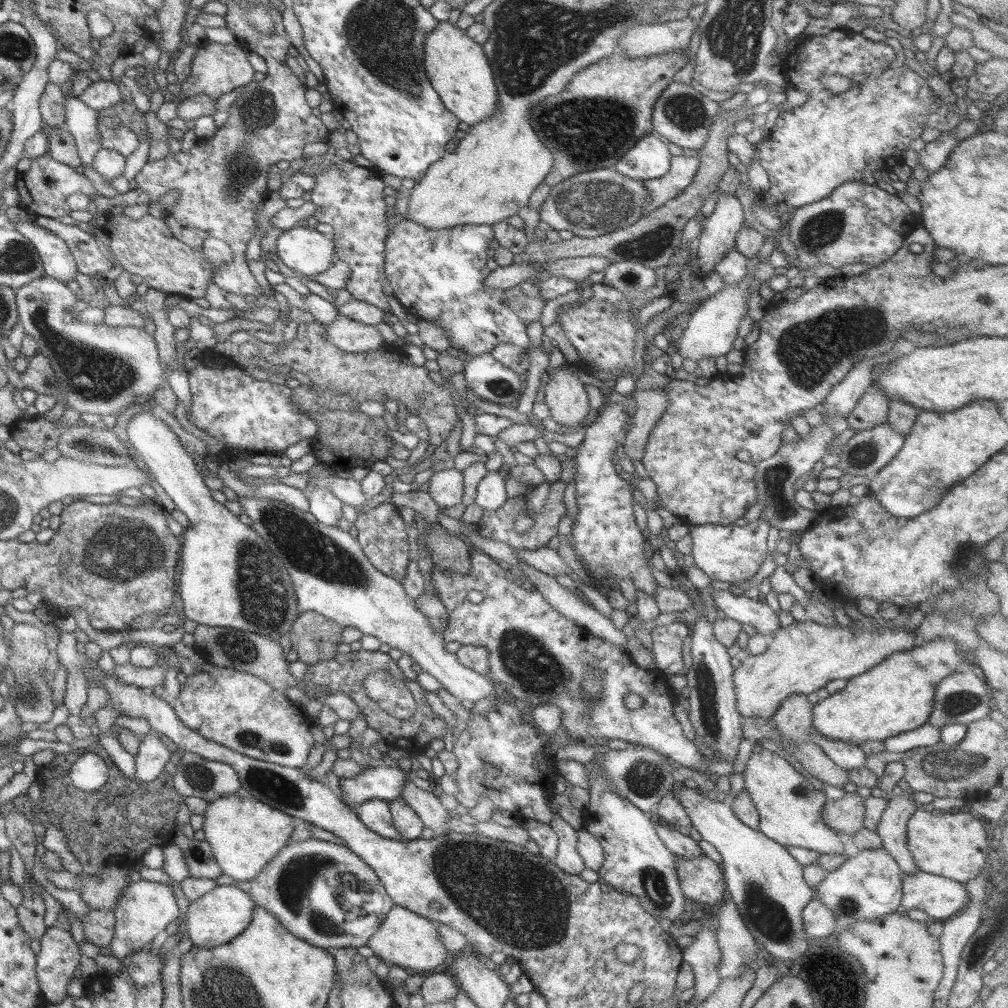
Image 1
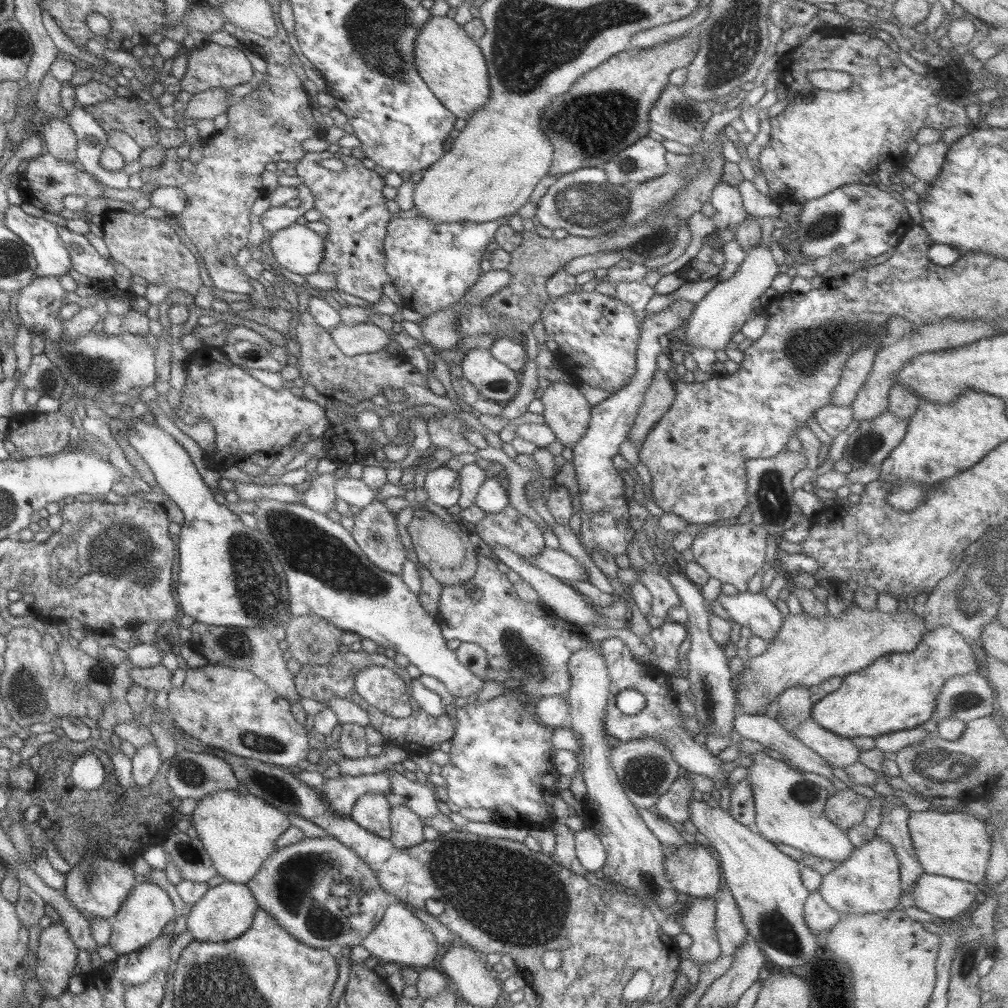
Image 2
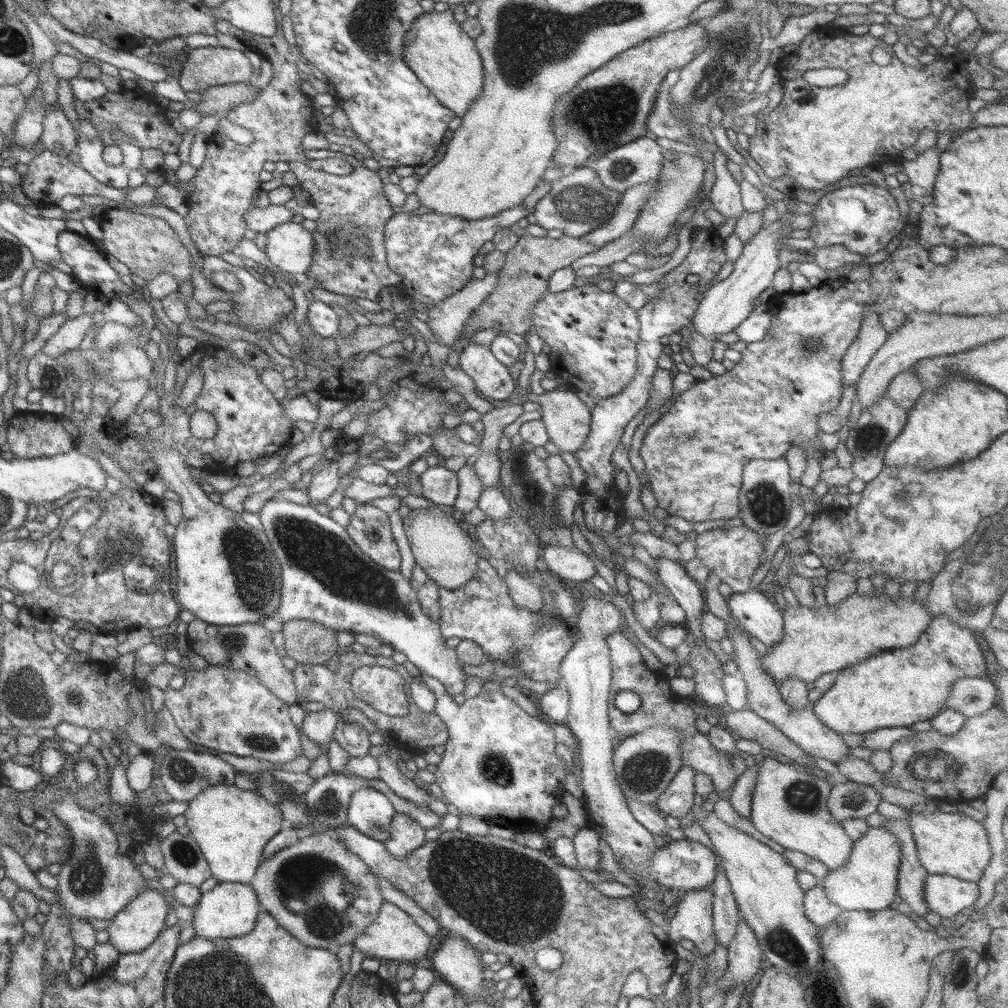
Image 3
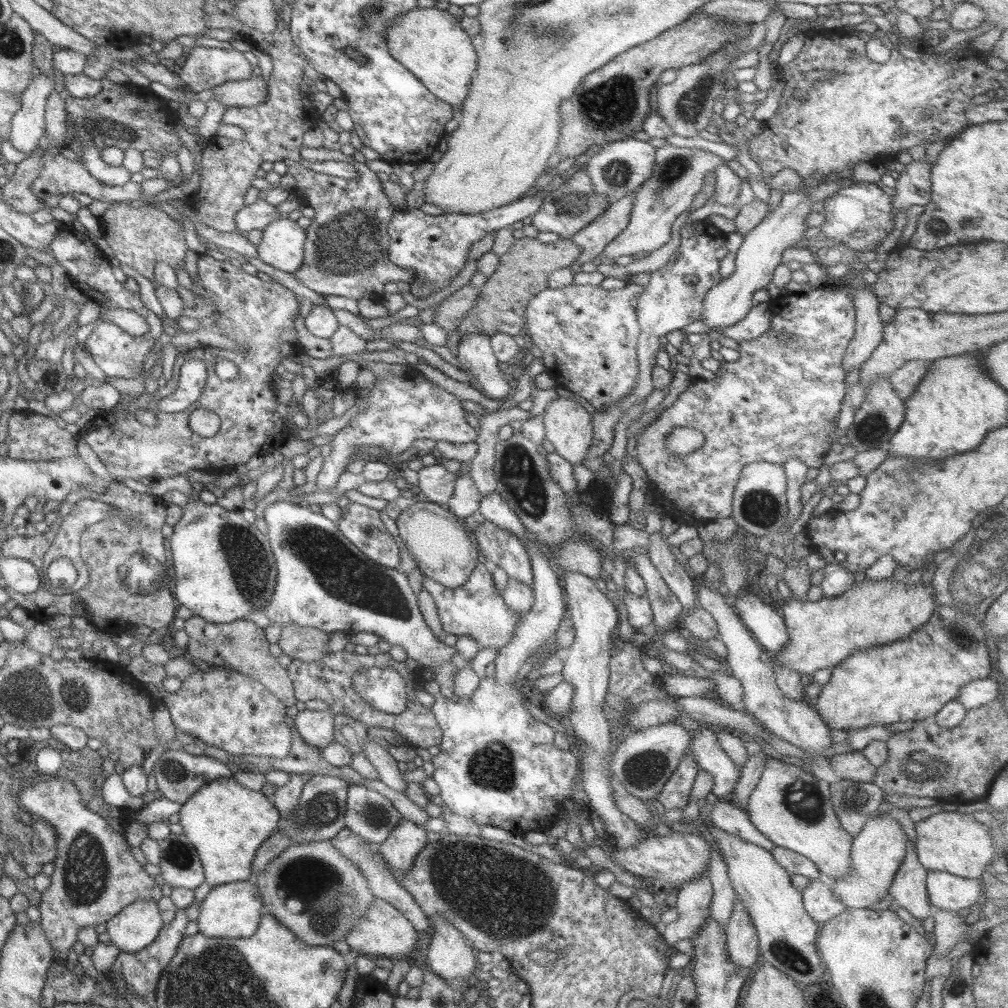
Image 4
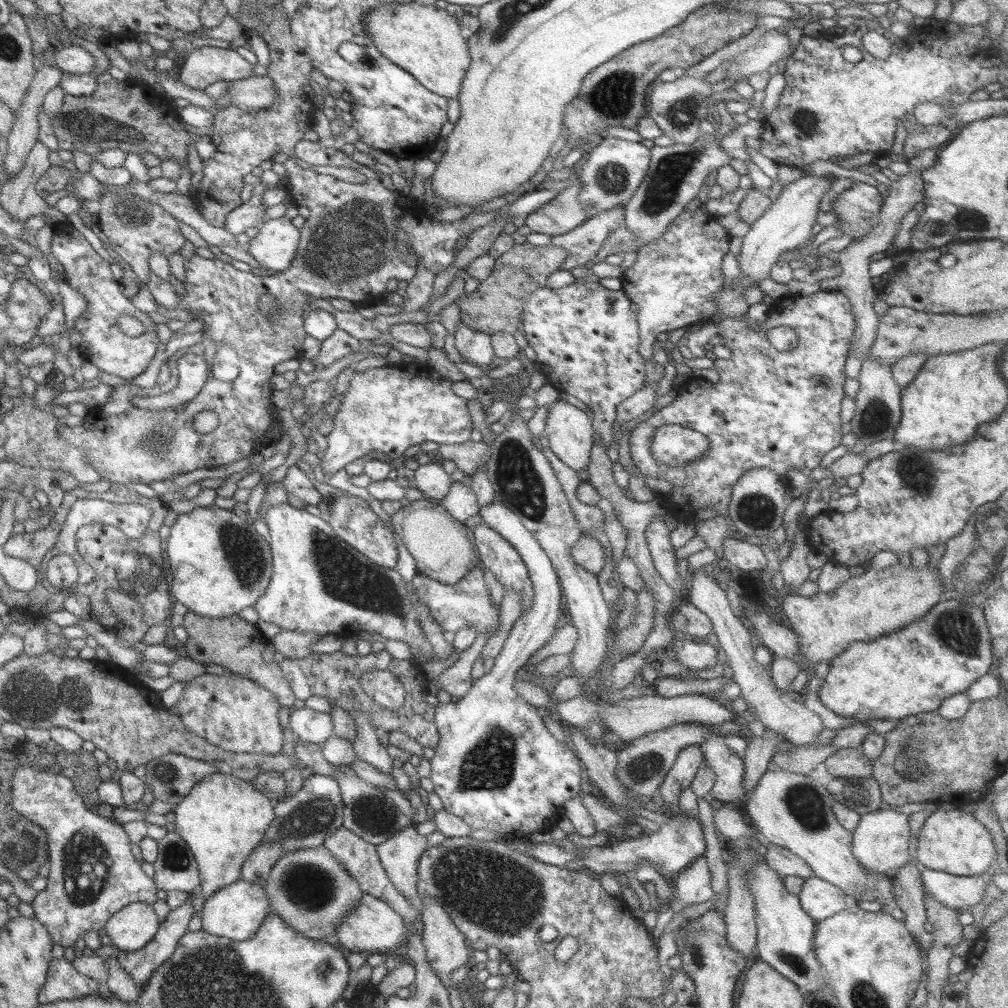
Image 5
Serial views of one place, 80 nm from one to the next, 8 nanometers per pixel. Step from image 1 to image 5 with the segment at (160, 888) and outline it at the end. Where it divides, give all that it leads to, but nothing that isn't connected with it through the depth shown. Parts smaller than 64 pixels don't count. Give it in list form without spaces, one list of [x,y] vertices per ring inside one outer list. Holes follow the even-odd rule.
[[[135,902],[114,912],[103,927],[110,943],[129,953],[145,946],[153,938],[158,924],[151,905]]]

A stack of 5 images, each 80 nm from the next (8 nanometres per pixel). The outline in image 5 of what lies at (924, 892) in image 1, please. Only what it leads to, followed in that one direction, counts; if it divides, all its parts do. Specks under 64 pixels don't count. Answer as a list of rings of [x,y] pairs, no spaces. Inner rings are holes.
[[[924,867],[920,879],[922,888],[935,902],[955,911],[975,906],[983,898],[985,885],[991,877],[987,872],[979,876],[953,876]]]

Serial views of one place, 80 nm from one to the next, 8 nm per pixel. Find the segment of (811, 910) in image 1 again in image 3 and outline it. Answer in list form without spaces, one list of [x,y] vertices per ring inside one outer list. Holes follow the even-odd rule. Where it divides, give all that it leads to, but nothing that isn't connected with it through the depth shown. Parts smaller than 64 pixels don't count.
[[[821,883],[804,891],[802,910],[805,918],[818,930],[833,923],[841,912],[826,899]]]

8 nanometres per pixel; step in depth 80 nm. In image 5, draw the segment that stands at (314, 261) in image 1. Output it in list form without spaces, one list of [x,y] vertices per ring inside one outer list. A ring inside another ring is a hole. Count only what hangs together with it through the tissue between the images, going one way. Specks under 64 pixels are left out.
[[[284,217],[266,219],[257,227],[259,232],[246,245],[245,252],[264,268],[274,273],[285,271],[297,252],[299,229]]]

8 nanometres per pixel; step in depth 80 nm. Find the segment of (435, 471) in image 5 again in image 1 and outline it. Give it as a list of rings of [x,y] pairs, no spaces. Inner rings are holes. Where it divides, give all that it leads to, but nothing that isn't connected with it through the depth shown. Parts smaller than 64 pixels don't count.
[[[445,468],[432,474],[428,480],[427,493],[441,509],[459,504],[463,490],[462,474],[454,468]]]

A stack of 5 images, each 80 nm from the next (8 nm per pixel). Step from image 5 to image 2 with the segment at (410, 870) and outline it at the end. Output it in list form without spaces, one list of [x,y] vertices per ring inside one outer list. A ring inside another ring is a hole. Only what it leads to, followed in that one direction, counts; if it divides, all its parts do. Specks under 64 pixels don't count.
[[[403,805],[390,807],[388,823],[390,837],[387,840],[392,847],[402,849],[415,846],[423,841],[421,828],[424,824],[414,812],[411,812],[410,808]]]

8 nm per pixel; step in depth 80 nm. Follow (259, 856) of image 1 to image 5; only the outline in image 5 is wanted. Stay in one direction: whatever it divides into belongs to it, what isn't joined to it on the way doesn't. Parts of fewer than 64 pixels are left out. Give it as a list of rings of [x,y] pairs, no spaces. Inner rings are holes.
[[[216,773],[202,778],[191,790],[175,804],[173,814],[175,816],[174,831],[188,846],[196,862],[199,875],[197,889],[207,900],[218,888],[236,881],[240,875],[241,864],[246,856],[260,844],[265,829],[274,817],[273,801],[259,792],[253,785],[235,776]]]

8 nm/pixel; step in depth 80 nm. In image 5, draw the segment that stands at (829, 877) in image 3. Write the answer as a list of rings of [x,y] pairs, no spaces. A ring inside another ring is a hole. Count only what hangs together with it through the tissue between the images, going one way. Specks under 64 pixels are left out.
[[[883,806],[875,812],[860,815],[859,822],[852,832],[850,851],[853,858],[866,872],[891,877],[896,869],[903,866],[911,858],[907,851],[909,835],[907,815]]]

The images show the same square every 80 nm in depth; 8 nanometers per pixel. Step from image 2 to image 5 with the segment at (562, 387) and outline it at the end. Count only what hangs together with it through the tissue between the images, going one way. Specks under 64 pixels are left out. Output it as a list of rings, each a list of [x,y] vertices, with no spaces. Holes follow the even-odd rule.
[[[567,399],[564,401],[555,401],[547,407],[547,414],[544,424],[543,435],[547,438],[548,449],[565,466],[573,470],[585,470],[588,463],[590,448],[593,445],[593,428],[591,428],[591,418],[583,412],[583,407]]]

